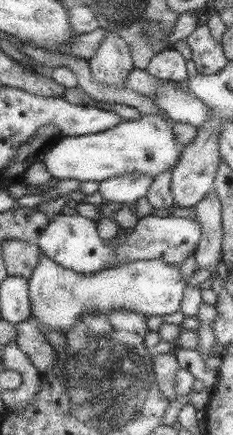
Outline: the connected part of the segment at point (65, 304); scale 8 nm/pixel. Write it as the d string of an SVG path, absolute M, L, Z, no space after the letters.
M43 253L30 278L34 306L31 321L37 320L37 325L65 332L89 311L102 313L126 308L147 316L175 314L181 310L187 279L181 274L181 265L172 265L165 259L129 261L95 274L85 274L65 268Z

